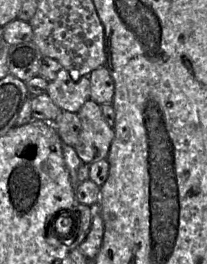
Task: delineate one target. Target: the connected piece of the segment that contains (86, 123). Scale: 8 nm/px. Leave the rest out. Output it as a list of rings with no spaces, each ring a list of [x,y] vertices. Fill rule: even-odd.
[[[88,99],[77,112],[81,123],[79,138],[74,149],[83,164],[91,164],[106,159],[114,130],[103,118],[101,107]]]

